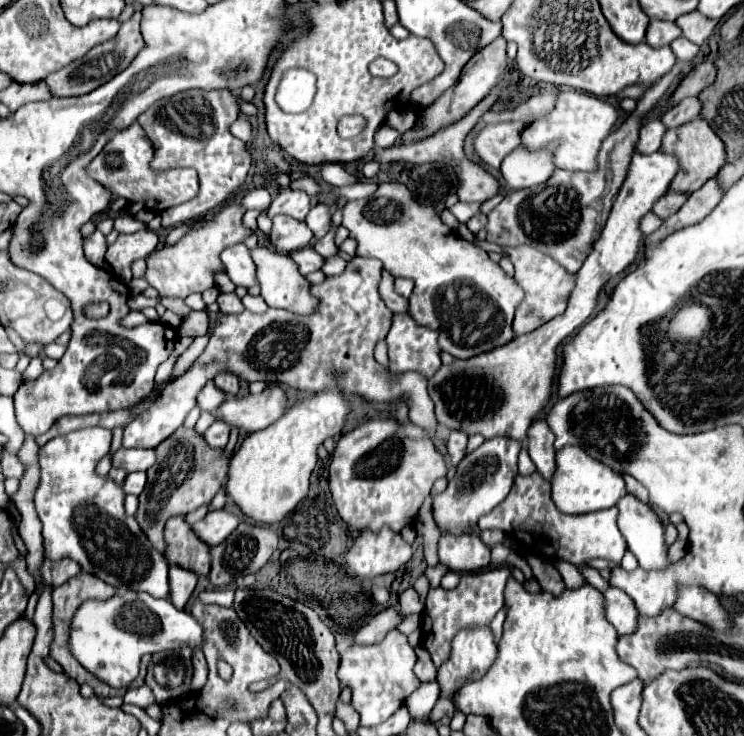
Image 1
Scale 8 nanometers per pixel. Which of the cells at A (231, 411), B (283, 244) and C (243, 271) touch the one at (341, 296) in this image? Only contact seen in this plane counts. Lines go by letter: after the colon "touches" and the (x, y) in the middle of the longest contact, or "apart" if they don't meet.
A: touches (277, 385)
B: apart
C: apart

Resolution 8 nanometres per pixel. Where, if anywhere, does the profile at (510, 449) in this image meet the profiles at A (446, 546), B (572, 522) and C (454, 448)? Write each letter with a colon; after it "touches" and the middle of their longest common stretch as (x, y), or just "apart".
A: touches (453, 534)
B: touches (500, 502)
C: touches (461, 460)

